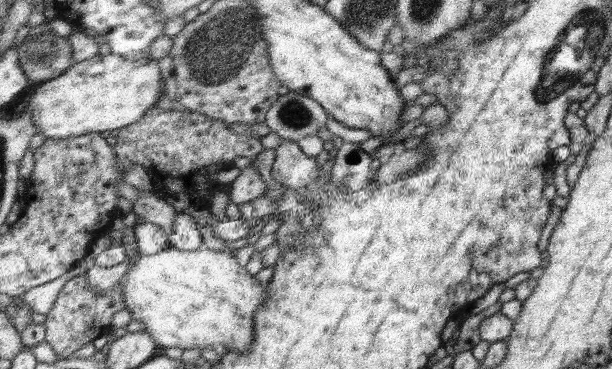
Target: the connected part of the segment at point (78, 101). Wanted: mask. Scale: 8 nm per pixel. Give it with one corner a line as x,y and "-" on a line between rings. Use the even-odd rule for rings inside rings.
115,54
75,62
62,76
35,84
28,107
38,133
46,139
67,139
123,129
141,119
157,103
163,91
163,77
157,60
146,57
131,61

